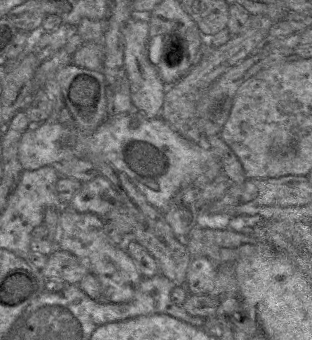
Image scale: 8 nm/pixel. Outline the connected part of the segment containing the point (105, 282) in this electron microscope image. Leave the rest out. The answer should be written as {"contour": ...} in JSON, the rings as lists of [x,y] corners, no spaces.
{"contour":[[[68,205],[63,206],[55,235],[58,249],[68,251],[78,257],[90,270],[102,287],[106,302],[129,302],[143,276],[132,258],[118,245],[112,243],[105,233],[105,221],[90,212],[77,212]]]}

